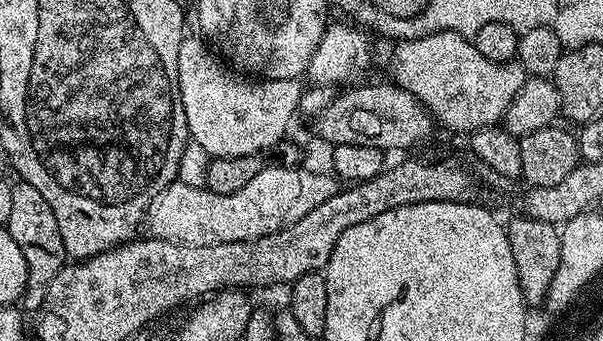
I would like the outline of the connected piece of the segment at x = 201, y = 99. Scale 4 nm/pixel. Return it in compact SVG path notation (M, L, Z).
M198 36L185 37L178 48L178 84L191 141L200 144L213 159L242 157L271 149L288 134L288 125L291 124L292 117L297 117L302 97L301 83L295 78L249 80L233 72L217 57L211 45Z

